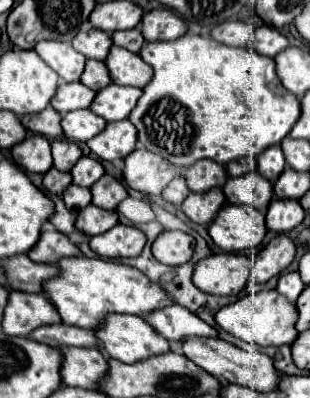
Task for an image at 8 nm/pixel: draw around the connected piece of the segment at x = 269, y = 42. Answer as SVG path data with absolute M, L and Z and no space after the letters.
M259 26L259 28L255 30L255 44L253 44L253 48L255 48L259 54L273 58L273 56L277 56L281 50L285 50L287 46L289 46L287 38L285 38L281 32L277 32L275 28L271 28L271 26Z

